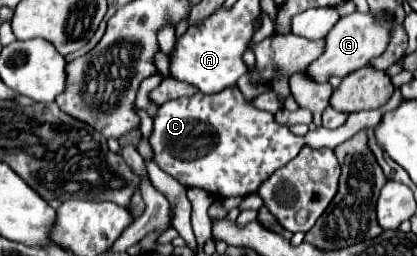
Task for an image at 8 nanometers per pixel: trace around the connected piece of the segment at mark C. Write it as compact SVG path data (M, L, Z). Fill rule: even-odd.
M237 85L227 87L215 95L195 93L193 97L173 99L159 107L153 119L153 131L149 143L153 147L155 163L175 177L183 187L201 187L217 197L235 197L255 193L259 185L269 179L277 169L289 163L303 147L335 149L359 129L377 127L385 113L393 111L401 103L401 91L395 89L391 99L375 109L363 113L351 113L339 129L317 127L305 137L293 135L285 125L279 125L269 111L261 111L243 97Z

